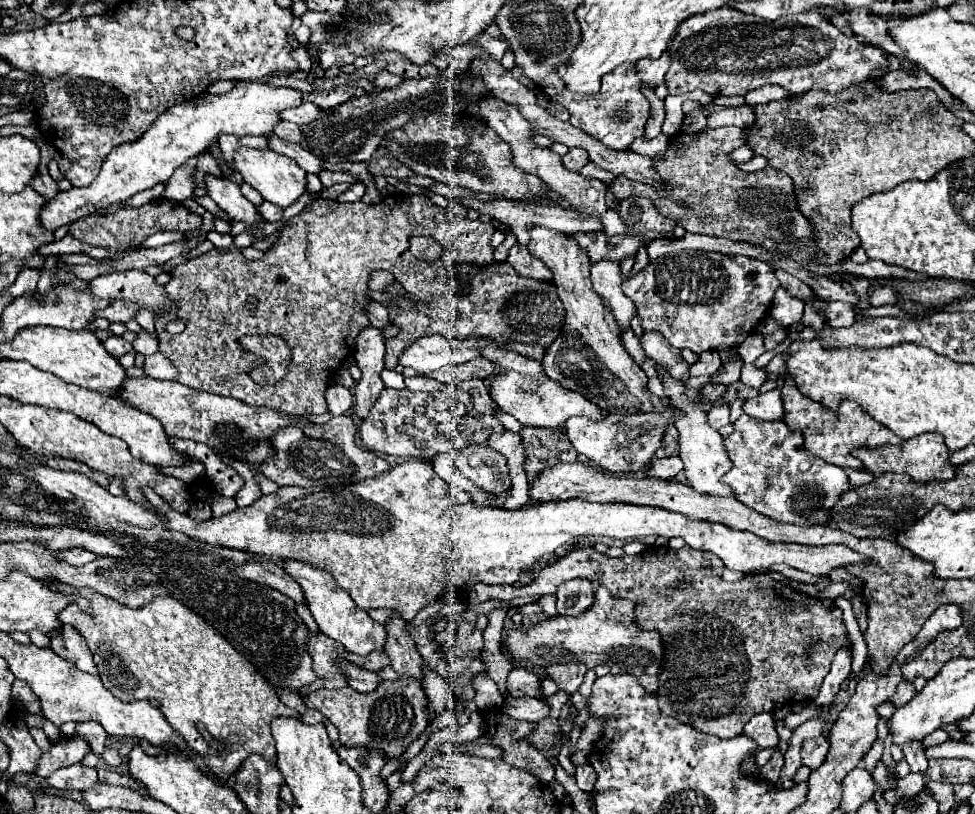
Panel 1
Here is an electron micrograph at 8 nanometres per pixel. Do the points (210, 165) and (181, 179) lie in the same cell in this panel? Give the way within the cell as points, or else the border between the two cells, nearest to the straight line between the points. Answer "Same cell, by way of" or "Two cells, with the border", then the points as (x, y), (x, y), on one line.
Two cells, with the border (192, 197), (195, 188), (195, 182), (192, 178), (192, 172), (193, 169), (196, 167), (198, 158), (200, 158), (200, 154)

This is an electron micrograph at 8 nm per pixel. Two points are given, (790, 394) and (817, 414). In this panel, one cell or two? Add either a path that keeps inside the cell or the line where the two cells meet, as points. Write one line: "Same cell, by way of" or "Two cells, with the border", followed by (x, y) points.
Same cell, by way of (803, 404)

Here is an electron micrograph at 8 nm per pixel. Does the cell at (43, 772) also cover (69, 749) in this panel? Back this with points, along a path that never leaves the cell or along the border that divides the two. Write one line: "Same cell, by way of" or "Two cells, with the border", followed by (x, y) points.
Same cell, by way of (44, 770), (69, 761)

